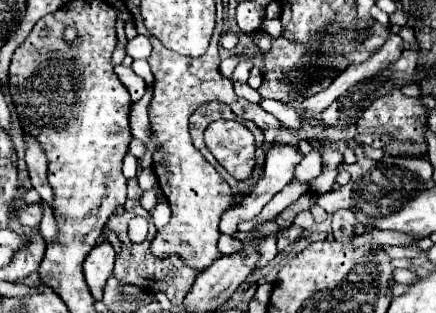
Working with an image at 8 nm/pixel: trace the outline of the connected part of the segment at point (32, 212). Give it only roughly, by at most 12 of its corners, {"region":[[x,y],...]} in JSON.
{"region":[[42,204],[22,206],[20,222],[38,230],[42,222]]}

